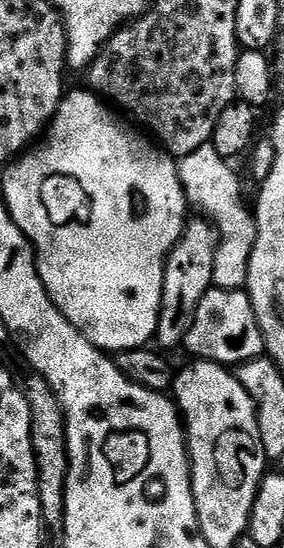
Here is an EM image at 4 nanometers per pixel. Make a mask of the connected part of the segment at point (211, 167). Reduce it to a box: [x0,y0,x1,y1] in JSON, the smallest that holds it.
[177,144,257,290]

